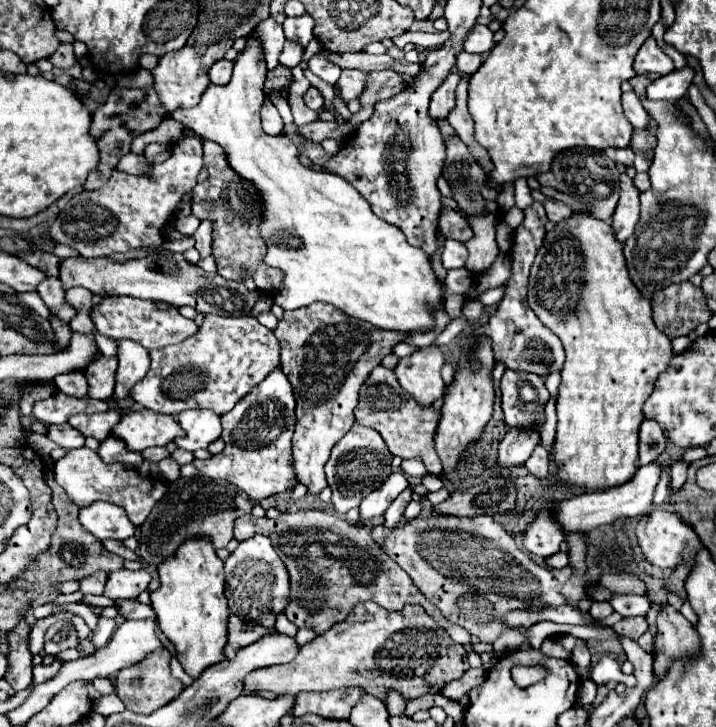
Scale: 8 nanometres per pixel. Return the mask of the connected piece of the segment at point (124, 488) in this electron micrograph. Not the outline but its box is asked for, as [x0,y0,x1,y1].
[53,447,167,527]

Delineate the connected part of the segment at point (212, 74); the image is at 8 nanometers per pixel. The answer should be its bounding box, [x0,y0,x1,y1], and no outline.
[209,59,233,85]

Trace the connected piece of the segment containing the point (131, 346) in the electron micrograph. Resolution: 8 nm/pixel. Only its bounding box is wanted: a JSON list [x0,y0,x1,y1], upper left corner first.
[111,339,149,403]

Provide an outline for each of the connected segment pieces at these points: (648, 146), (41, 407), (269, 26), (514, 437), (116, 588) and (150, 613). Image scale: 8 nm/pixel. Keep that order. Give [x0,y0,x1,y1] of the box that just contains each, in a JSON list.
[[631,117,659,159],[33,393,107,425],[251,19,285,71],[497,429,539,469],[103,569,151,601],[115,601,155,619]]

